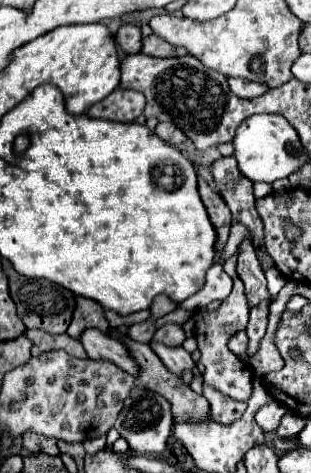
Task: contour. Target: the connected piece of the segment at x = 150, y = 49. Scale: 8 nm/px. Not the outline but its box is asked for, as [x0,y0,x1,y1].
[143,34,187,58]

